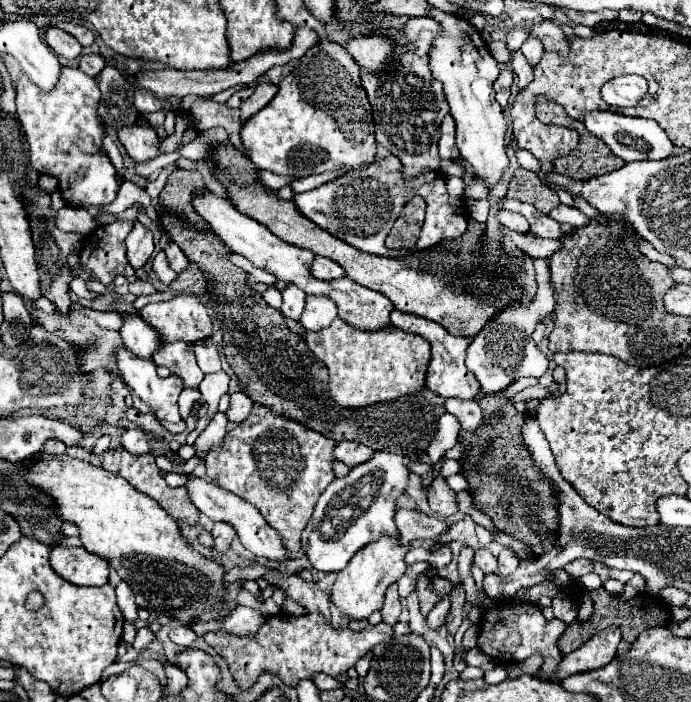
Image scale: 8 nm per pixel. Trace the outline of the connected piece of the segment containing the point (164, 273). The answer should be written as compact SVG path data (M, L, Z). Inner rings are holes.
M159 251L159 253L155 255L155 259L153 259L153 269L155 269L157 277L159 277L165 285L169 285L169 283L175 279L175 273L171 271L171 267L169 267L167 257L165 257L163 251Z

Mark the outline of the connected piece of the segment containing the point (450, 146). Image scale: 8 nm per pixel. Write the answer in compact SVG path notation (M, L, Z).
M451 115L443 119L441 139L439 139L439 157L441 159L457 159L459 151L455 147L455 121Z

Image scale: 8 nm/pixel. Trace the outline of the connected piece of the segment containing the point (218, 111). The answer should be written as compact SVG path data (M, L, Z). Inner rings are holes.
M197 99L191 107L193 121L199 131L207 131L211 127L223 127L229 133L231 143L241 151L241 121L239 121L239 109L231 109L225 103L215 103L211 99Z

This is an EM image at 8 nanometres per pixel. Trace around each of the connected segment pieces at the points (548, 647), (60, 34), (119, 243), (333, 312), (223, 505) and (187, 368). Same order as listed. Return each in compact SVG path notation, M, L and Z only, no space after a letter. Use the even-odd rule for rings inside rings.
M497 599L495 609L489 609L483 613L483 621L479 625L479 639L477 647L485 655L493 657L497 663L507 663L507 661L525 661L529 655L535 651L543 655L545 663L541 671L551 673L557 669L561 661L561 651L557 647L559 637L565 633L567 625L559 619L547 621L535 603L525 603L525 605L515 605L511 599Z
M49 29L47 31L47 35L45 35L45 41L47 41L47 45L57 53L57 55L61 55L61 57L65 57L65 59L75 59L75 57L79 57L81 55L81 43L73 37L73 35L69 35L69 33L65 33L65 31L61 31L61 29Z
M119 219L109 225L97 227L79 253L81 269L73 269L73 275L83 279L99 279L103 285L111 285L117 275L131 277L135 269L131 269L125 257L125 237L131 227L133 221Z
M307 295L305 309L301 315L301 323L309 331L319 331L329 327L337 317L337 305L329 297L323 295Z
M189 477L187 495L189 495L191 503L201 513L205 513L209 519L227 521L229 525L233 525L233 529L237 531L237 537L241 539L241 545L245 549L249 549L255 557L269 557L269 559L277 559L277 561L287 559L287 551L283 549L283 543L279 541L279 533L275 533L275 529L271 529L267 525L267 521L261 517L261 513L251 503L247 503L239 497L233 497L233 493L227 493L221 487L215 487L213 483L207 483L199 477Z
M183 341L161 345L153 353L153 361L157 365L169 367L173 375L179 375L185 387L199 387L199 383L203 381L203 371L195 361L193 345L187 345Z

